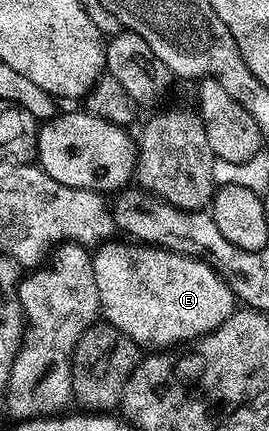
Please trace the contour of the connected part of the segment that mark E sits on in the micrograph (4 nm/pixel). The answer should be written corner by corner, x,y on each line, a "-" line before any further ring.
109,240
95,247
92,254
102,318
114,328
126,332
126,336
130,336
130,340
137,342
141,348
172,348
168,346
176,346
179,342
191,343
218,328
218,324
225,322
238,308
236,295
217,274
215,266
208,266
188,254
163,250
161,246
145,246
132,240
116,241

